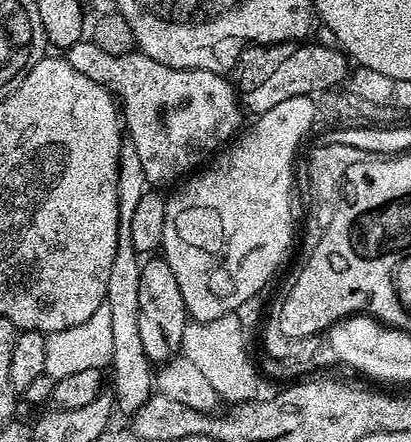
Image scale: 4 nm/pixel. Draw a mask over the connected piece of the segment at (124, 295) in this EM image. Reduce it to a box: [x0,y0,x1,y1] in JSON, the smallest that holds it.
[105,138,155,414]

